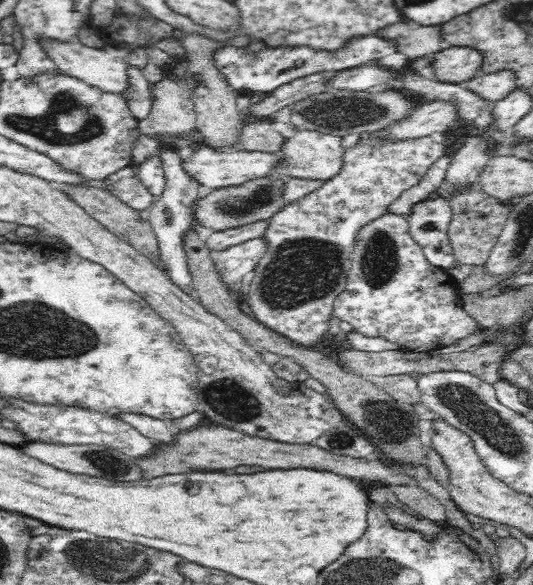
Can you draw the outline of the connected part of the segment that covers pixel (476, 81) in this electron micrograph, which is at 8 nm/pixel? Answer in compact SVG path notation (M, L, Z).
M501 70L492 74L480 73L473 79L463 82L461 85L466 90L494 104L497 101L507 99L507 96L516 88L515 77L515 72L511 70Z

